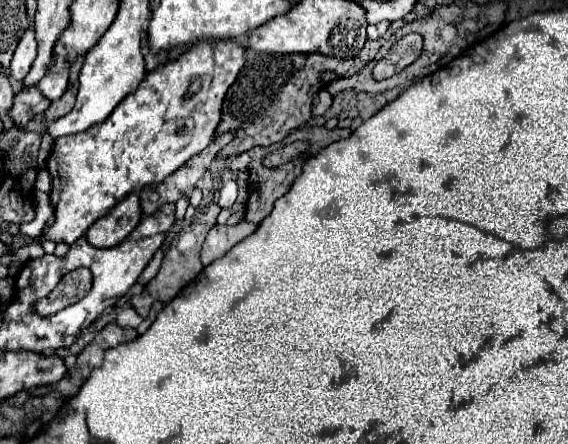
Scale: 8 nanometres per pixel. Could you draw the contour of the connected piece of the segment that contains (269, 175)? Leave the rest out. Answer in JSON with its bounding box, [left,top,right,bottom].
[247,162,285,224]

